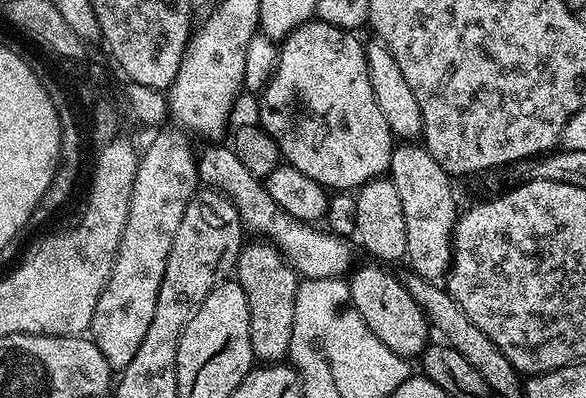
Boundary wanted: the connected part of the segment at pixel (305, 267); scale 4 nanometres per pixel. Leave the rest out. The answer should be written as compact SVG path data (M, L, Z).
M206 145L207 148L201 154L198 153L196 172L200 183L227 195L233 206L237 206L237 214L243 220L244 229L248 233L256 232L256 237L276 246L280 255L299 278L333 280L346 277L356 263L356 245L350 239L347 241L343 236L322 232L319 226L312 226L310 223L293 218L284 208L277 206L277 202L273 202L266 183L244 167L244 163L234 154L232 147L221 145Z

